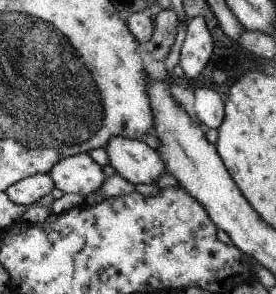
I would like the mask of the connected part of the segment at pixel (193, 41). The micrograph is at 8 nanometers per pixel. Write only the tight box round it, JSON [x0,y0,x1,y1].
[180,16,213,78]

